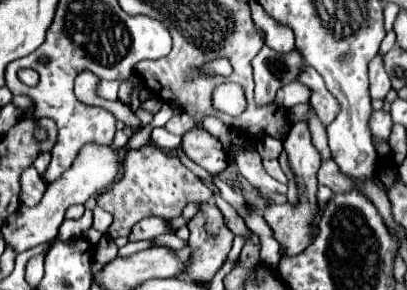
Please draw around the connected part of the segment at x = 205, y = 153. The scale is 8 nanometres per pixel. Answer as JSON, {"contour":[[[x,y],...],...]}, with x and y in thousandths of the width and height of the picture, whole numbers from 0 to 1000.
{"contour":[[[477,441],[447,469],[447,510],[457,538],[496,572],[511,600],[541,600],[560,572],[560,531],[536,476],[501,441]]]}

